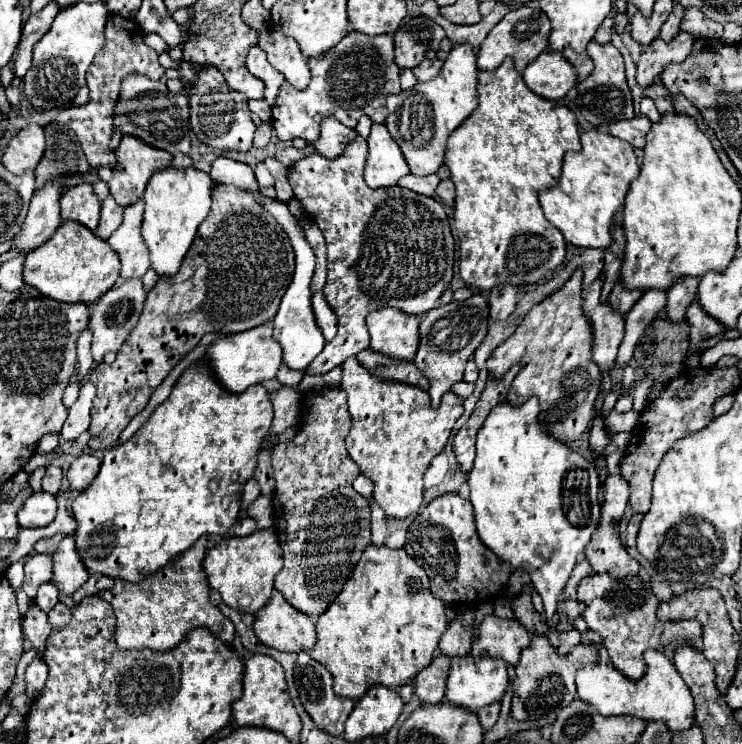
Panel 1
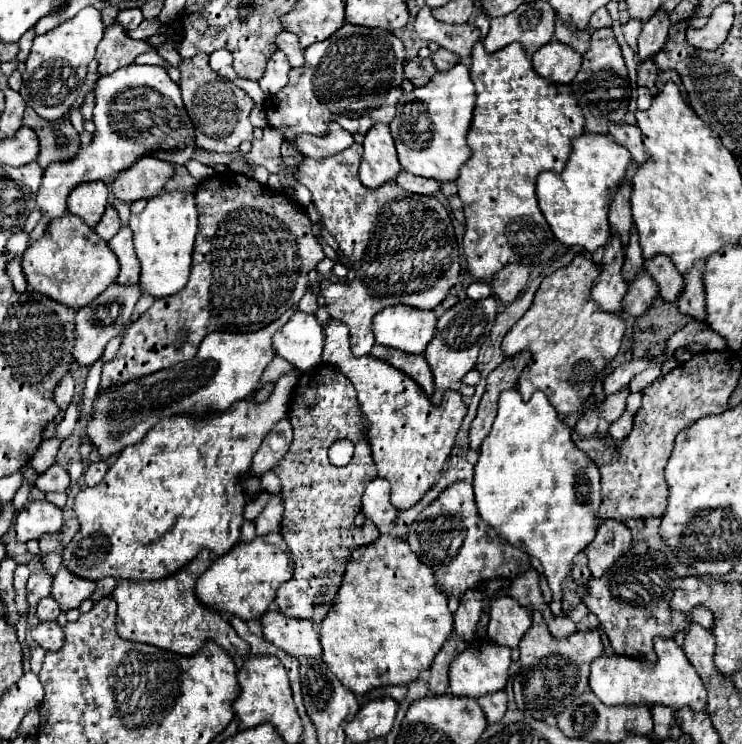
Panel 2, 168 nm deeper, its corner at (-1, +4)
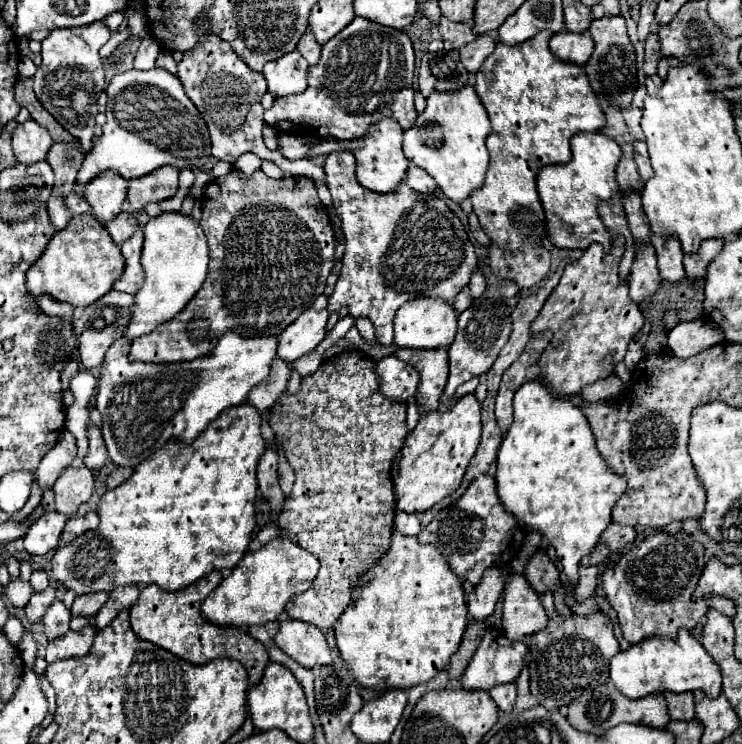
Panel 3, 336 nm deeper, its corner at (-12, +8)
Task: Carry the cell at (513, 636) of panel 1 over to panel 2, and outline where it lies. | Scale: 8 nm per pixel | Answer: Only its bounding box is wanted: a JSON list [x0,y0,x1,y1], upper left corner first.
[489,596,531,650]

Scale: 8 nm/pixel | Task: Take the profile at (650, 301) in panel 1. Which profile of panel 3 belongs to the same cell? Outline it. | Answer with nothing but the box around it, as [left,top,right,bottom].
[628,244,662,302]

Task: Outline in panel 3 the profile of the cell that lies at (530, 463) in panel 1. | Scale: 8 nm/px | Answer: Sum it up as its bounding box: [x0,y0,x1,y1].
[496,380,626,584]

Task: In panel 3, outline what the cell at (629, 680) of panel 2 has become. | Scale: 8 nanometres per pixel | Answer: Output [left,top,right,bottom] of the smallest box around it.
[610,630,722,700]

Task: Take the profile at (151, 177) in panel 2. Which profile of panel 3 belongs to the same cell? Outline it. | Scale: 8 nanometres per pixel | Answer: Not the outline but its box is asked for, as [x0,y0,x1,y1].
[128,166,178,212]

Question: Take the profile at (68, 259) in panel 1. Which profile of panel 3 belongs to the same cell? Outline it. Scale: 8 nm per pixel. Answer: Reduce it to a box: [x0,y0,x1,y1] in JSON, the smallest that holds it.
[26,214,124,308]

